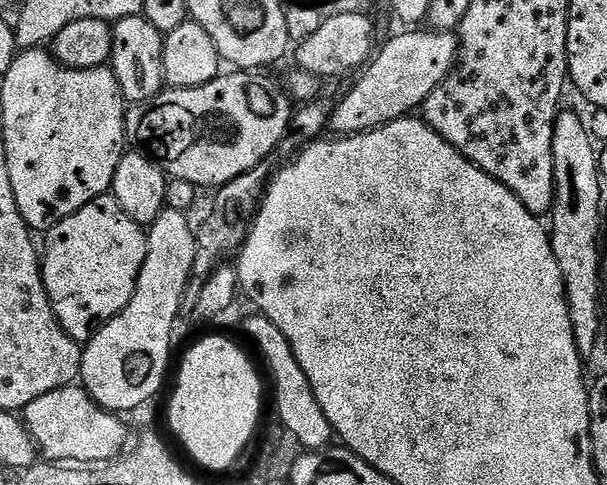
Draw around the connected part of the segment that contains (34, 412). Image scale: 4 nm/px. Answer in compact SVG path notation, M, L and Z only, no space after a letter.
M72 383L57 391L49 391L49 395L41 395L41 399L33 399L33 403L22 406L21 416L44 462L74 463L79 467L91 467L96 463L110 463L124 452L127 429L119 422L122 421L120 414L113 413L110 409L102 409L88 395L86 389L78 384Z

